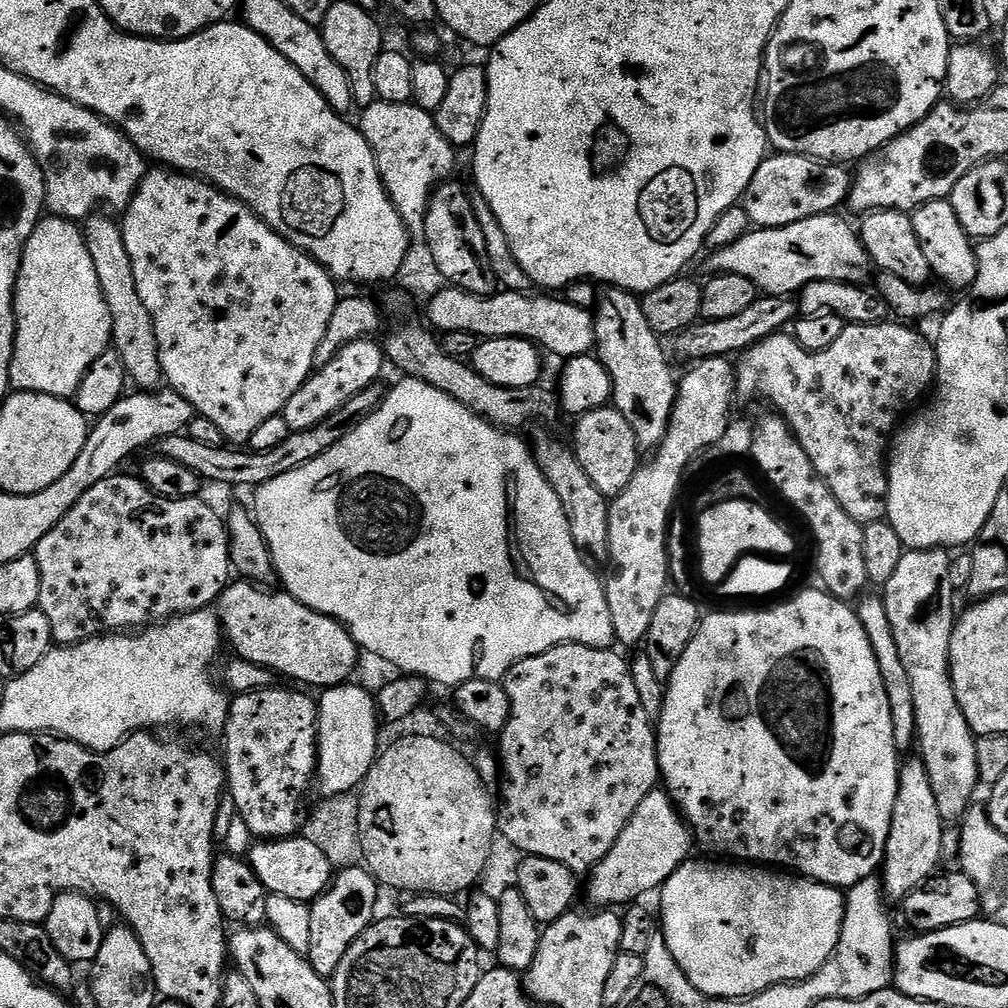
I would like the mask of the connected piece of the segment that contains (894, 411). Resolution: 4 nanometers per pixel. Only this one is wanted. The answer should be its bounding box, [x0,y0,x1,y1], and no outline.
[734,322,936,525]

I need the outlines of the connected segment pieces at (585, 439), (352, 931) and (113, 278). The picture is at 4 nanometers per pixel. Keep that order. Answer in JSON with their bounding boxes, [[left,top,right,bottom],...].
[[571,406,638,497],[306,867,378,978],[82,214,162,390]]

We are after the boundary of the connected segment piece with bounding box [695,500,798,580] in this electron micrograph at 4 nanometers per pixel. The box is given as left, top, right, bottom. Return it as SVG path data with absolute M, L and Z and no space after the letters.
M731 500L708 508L704 513L704 524L696 527L695 547L702 554L704 576L708 580L720 580L728 572L728 564L744 552L744 548L776 548L776 552L793 552L798 548L798 540L788 539L779 519L771 511L759 508L759 503L751 500Z

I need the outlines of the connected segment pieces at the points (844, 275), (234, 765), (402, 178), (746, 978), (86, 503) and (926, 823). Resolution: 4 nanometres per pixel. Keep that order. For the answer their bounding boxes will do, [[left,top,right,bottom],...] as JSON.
[[707,214,874,297],[222,687,317,841],[358,100,456,237],[658,858,845,1000],[34,475,233,645],[882,755,946,902]]

